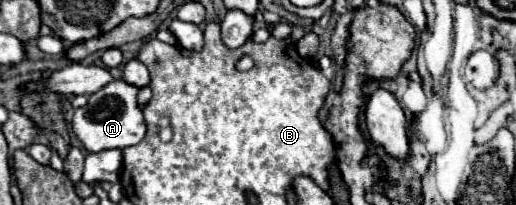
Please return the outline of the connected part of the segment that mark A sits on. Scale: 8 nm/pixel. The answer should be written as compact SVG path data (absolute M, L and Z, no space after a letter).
M111 81L97 93L89 95L85 107L75 109L71 131L75 131L75 135L81 139L83 147L89 153L99 153L107 149L125 149L137 145L145 137L145 121L141 109L137 107L137 93L139 89L133 89L133 85L125 85L125 81Z

